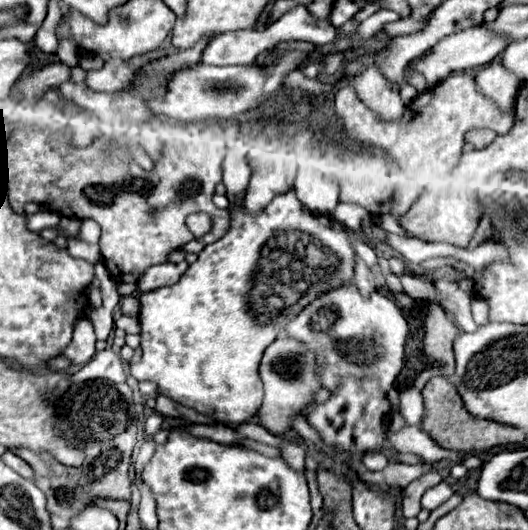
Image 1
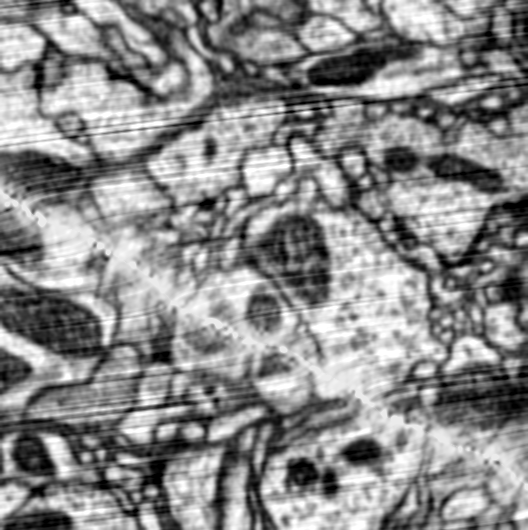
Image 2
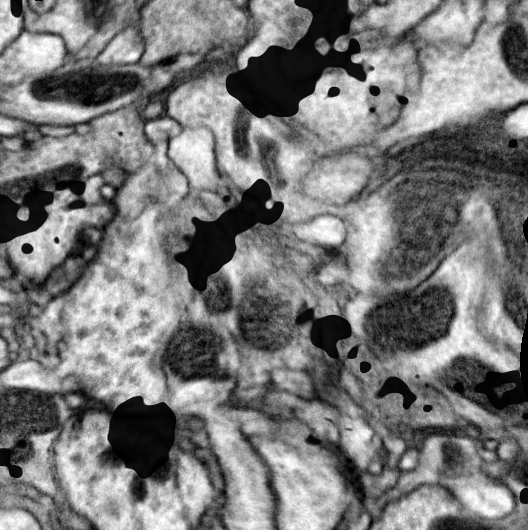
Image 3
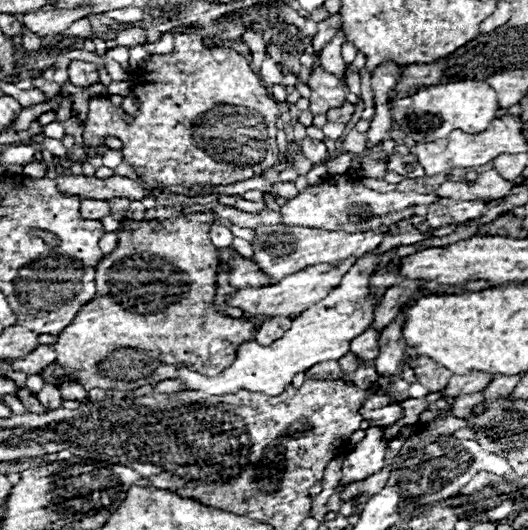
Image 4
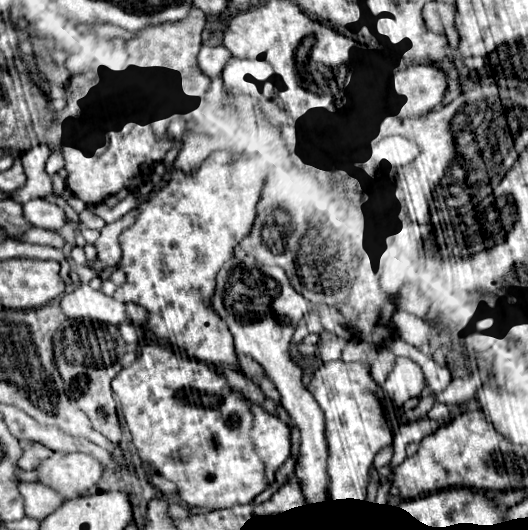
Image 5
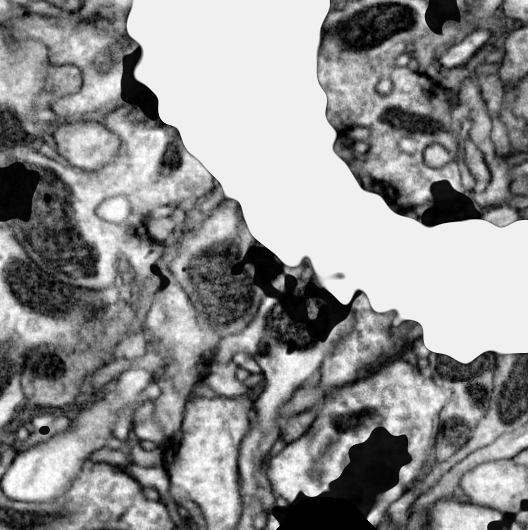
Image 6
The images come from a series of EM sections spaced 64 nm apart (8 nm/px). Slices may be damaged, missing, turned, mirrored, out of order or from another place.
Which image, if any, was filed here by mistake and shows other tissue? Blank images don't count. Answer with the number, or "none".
4

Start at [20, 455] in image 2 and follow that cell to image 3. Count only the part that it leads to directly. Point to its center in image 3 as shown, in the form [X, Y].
[443, 457]

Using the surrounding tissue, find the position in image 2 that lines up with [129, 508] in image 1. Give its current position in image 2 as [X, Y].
[433, 491]

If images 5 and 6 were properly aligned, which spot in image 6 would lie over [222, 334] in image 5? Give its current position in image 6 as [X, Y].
[330, 358]

